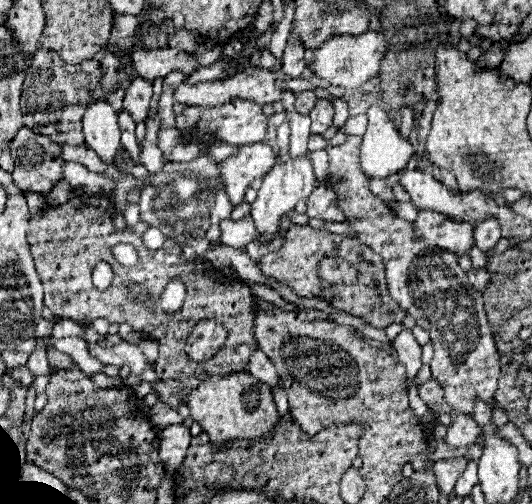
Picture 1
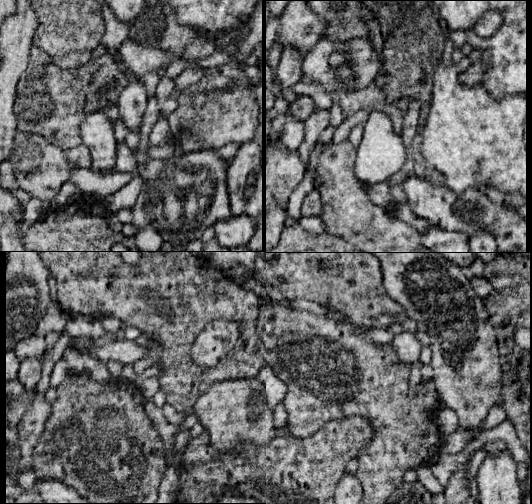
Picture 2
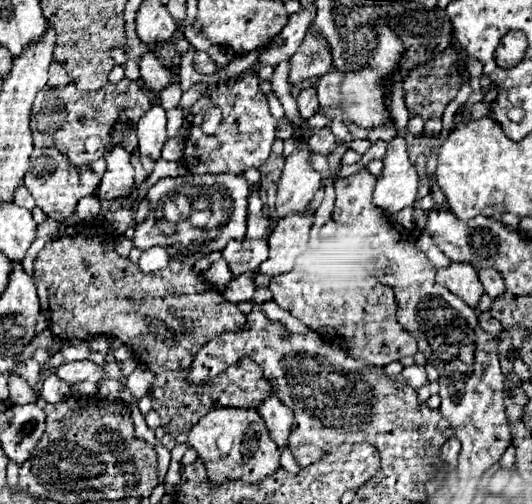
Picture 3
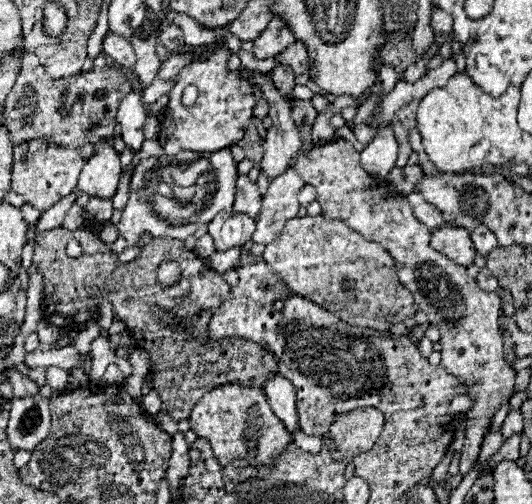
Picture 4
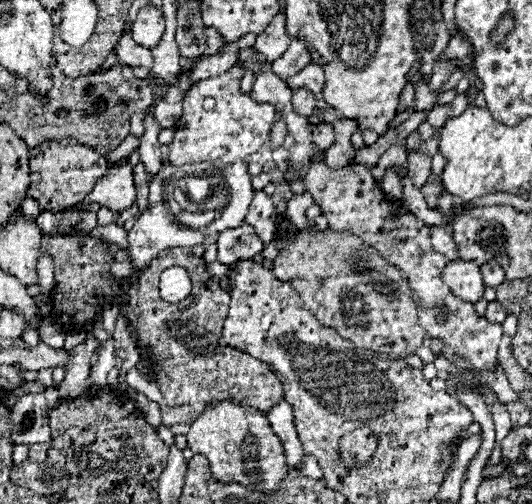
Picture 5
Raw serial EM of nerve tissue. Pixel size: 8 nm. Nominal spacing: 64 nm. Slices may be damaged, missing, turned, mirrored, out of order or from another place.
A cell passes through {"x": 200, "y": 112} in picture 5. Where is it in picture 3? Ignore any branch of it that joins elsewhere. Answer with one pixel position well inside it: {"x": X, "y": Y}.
{"x": 244, "y": 139}

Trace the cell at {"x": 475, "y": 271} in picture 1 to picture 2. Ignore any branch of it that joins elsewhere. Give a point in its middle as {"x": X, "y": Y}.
{"x": 482, "y": 286}

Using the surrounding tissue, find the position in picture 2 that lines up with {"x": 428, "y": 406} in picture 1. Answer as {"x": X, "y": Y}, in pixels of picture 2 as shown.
{"x": 425, "y": 406}

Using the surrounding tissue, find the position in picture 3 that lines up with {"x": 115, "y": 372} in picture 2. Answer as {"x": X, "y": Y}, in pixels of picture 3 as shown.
{"x": 107, "y": 391}

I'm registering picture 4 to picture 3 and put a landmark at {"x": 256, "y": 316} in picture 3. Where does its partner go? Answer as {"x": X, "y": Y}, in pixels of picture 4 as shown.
{"x": 248, "y": 287}

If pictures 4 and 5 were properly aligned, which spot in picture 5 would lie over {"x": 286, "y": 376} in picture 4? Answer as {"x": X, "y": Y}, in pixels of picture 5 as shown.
{"x": 286, "y": 391}

